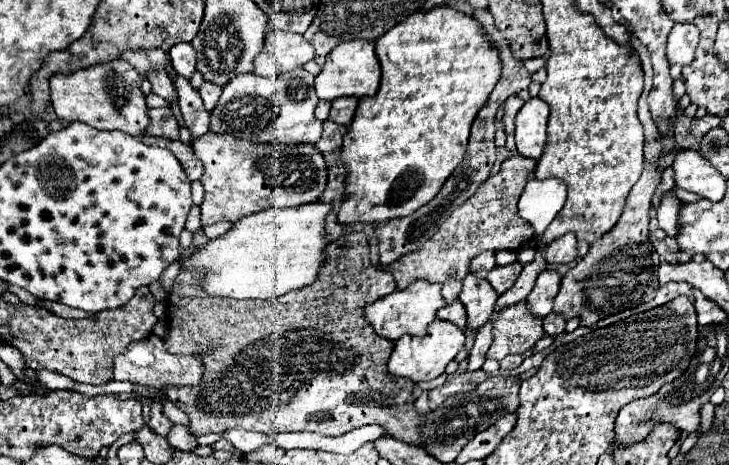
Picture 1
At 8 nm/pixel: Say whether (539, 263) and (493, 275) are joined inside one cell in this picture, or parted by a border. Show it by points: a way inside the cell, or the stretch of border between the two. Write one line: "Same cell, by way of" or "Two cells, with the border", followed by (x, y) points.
Two cells, with the border (499, 295), (512, 288), (518, 276), (522, 273), (523, 266)

